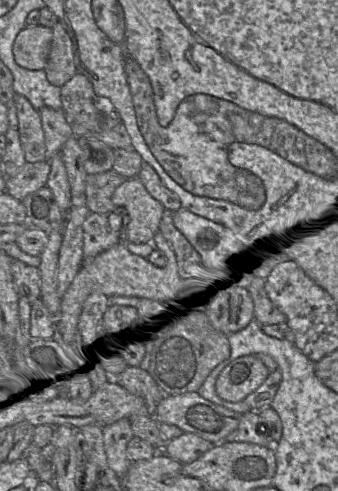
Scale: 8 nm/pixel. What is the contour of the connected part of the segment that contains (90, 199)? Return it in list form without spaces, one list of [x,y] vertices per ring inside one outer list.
[[[113,169],[99,174],[87,175],[85,187],[85,203],[91,213],[110,214],[115,212],[123,216],[122,225],[126,227],[129,217],[123,208],[112,203],[112,195],[116,188],[127,178]]]

